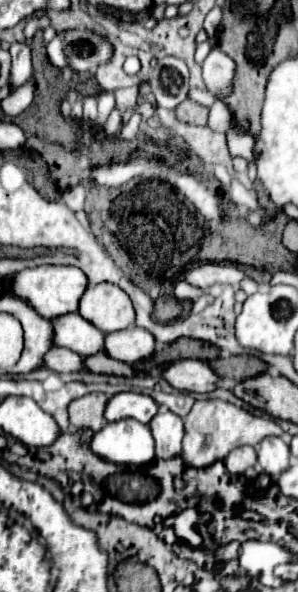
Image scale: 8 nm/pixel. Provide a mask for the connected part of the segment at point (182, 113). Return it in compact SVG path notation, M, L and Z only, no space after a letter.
M186 98L178 108L176 108L176 118L186 124L204 124L204 106Z

